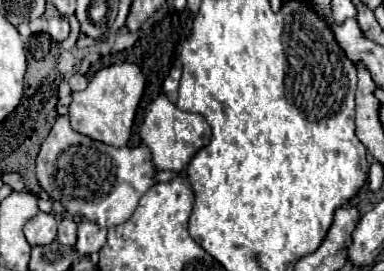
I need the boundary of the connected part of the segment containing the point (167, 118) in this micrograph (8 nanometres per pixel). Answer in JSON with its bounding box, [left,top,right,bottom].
[139,93,211,171]

